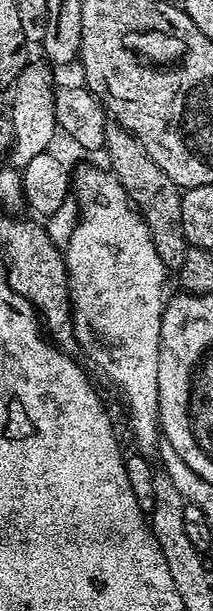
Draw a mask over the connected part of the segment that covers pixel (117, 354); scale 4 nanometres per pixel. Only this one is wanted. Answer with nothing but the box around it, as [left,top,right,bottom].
[64,168,168,454]

